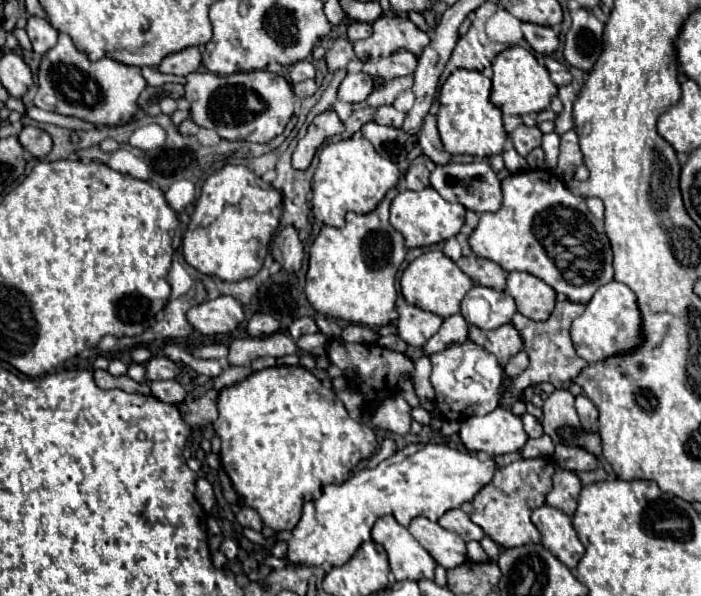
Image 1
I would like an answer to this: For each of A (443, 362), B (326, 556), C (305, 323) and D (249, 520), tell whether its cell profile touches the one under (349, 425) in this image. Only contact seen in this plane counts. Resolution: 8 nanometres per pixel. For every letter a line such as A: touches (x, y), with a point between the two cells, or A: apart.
A: apart
B: touches (321, 495)
C: apart
D: touches (257, 512)

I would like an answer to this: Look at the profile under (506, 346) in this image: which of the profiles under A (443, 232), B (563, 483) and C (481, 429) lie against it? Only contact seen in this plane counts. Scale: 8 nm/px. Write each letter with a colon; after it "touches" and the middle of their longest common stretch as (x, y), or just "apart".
A: apart
B: apart
C: apart

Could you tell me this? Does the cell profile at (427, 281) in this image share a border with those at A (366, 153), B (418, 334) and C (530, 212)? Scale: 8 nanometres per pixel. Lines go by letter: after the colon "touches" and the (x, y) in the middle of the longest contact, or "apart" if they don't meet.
A: apart
B: touches (423, 309)
C: apart

